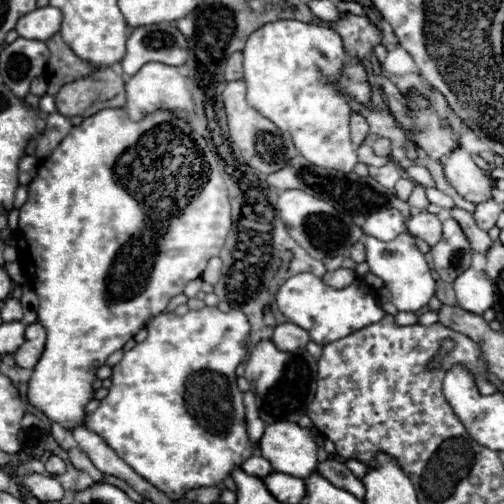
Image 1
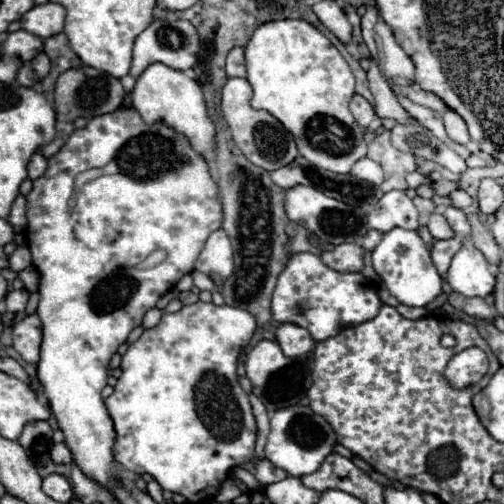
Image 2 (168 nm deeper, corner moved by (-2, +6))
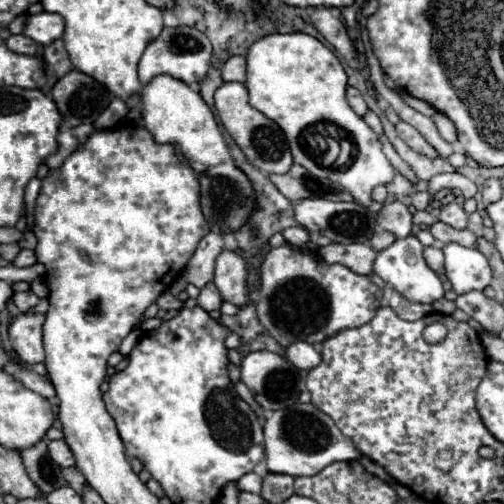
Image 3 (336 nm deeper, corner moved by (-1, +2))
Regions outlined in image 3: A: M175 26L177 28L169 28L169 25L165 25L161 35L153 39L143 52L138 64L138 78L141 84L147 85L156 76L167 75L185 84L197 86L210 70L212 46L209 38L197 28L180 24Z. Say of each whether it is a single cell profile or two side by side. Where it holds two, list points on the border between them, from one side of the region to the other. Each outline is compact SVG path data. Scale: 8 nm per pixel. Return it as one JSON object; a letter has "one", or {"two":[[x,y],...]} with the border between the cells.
{"A":"one"}

